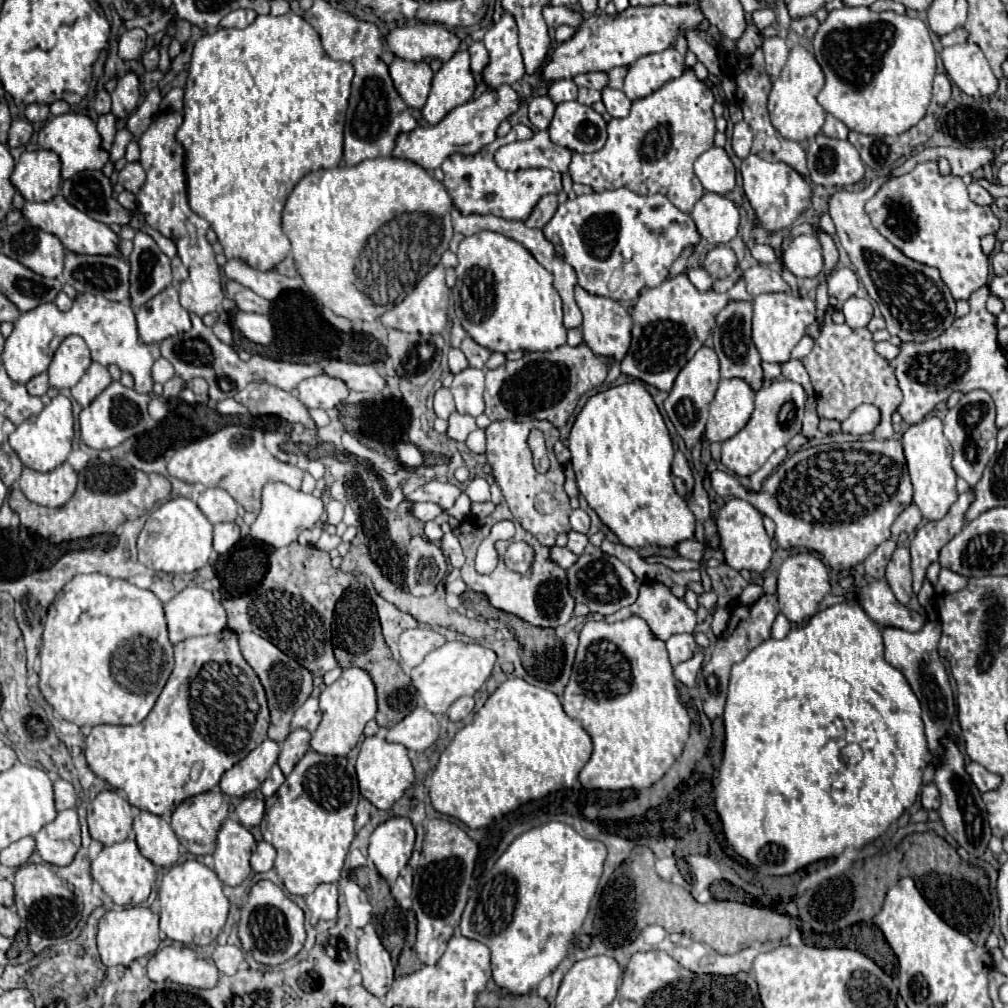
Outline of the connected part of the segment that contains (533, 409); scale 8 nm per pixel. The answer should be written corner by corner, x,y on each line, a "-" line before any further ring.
565,344
553,352
531,352
521,360
509,360
485,374
485,414
491,420
549,420
555,428
563,428
575,412
579,398
601,386
605,376
607,364
585,344
577,348

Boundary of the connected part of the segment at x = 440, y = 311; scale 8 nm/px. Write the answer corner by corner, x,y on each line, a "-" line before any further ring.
437,264
427,276
423,276
423,280
419,280
419,284
401,304
397,304
393,310
381,316
381,322
385,328
395,328
401,332
443,334
447,328
447,304
449,304
449,288
445,284
445,268
443,264

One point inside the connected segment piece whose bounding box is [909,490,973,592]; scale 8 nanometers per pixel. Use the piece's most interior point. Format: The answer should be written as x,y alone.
925,547

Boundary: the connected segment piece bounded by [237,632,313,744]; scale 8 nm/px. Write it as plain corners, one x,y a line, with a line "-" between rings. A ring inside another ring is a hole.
237,632
237,640
239,640
243,658
257,672
257,676
265,688
265,694
267,694
267,704
269,704
269,712
271,712
271,724
269,724
267,736
281,744
291,732
291,726
289,726
291,716
309,698
309,694
313,690
313,676
311,676
311,672
307,672
307,668
303,668
295,660
291,660
289,656
279,652
279,648
275,648
269,640
261,638
253,632

